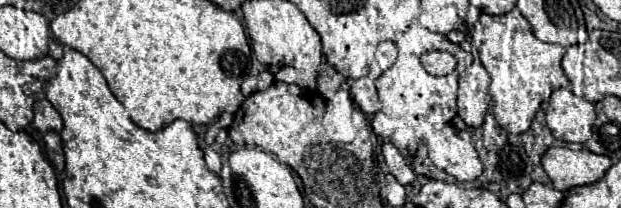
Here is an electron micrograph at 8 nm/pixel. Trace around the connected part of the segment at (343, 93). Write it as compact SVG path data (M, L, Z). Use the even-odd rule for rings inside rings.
M346 86L338 88L336 94L328 100L322 118L322 126L330 136L330 140L352 142L356 138L356 126L352 124L352 110L354 110L354 102L350 90Z

